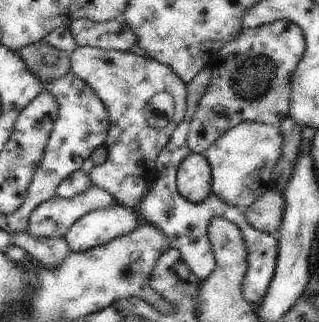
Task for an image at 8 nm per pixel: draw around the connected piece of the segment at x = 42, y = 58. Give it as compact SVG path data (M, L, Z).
M45 41L36 42L17 51L25 61L25 67L39 78L47 80L64 77L71 69L71 56Z

